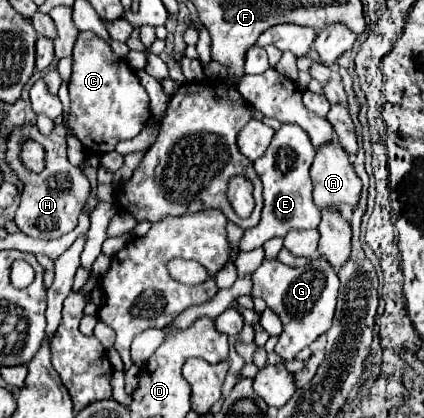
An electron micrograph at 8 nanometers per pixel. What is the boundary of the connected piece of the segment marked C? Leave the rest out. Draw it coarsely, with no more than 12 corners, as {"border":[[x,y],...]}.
{"border":[[79,32],[69,126],[87,152],[115,150],[151,118],[137,74]]}

